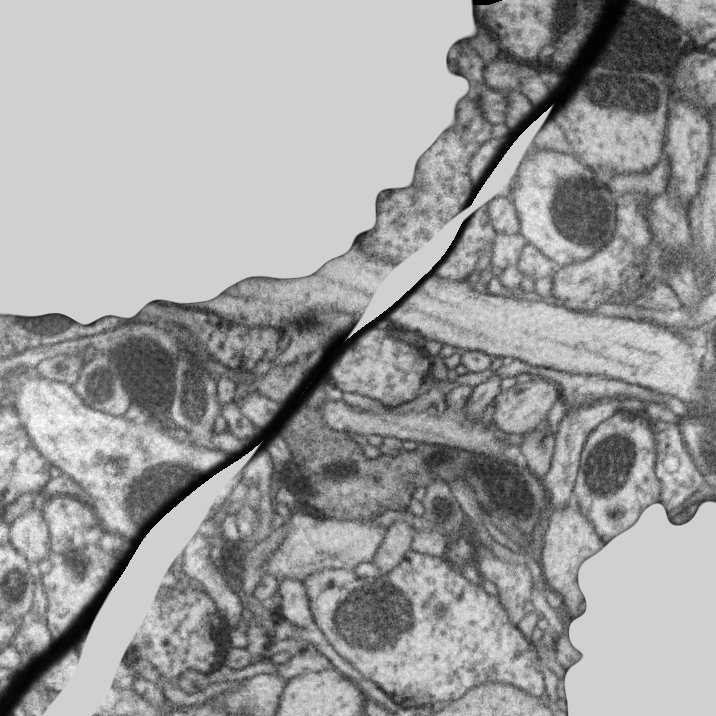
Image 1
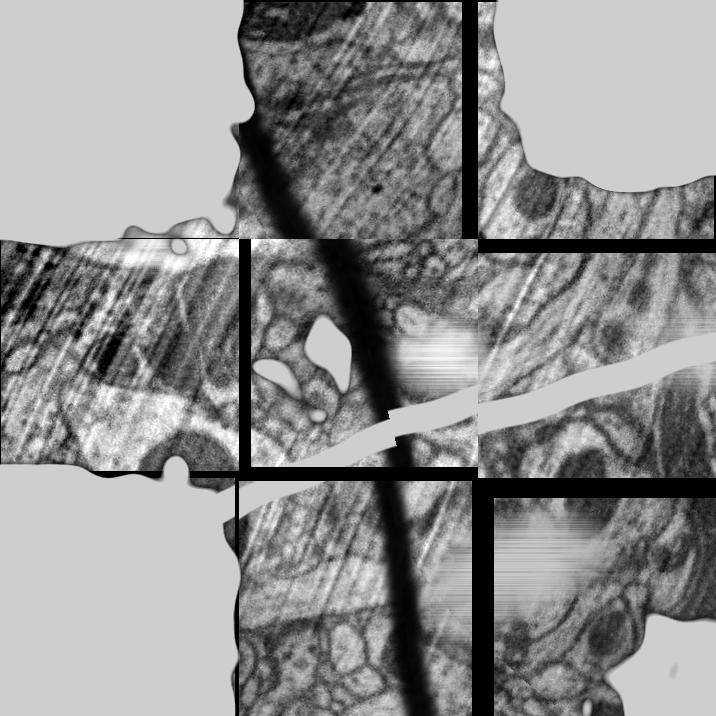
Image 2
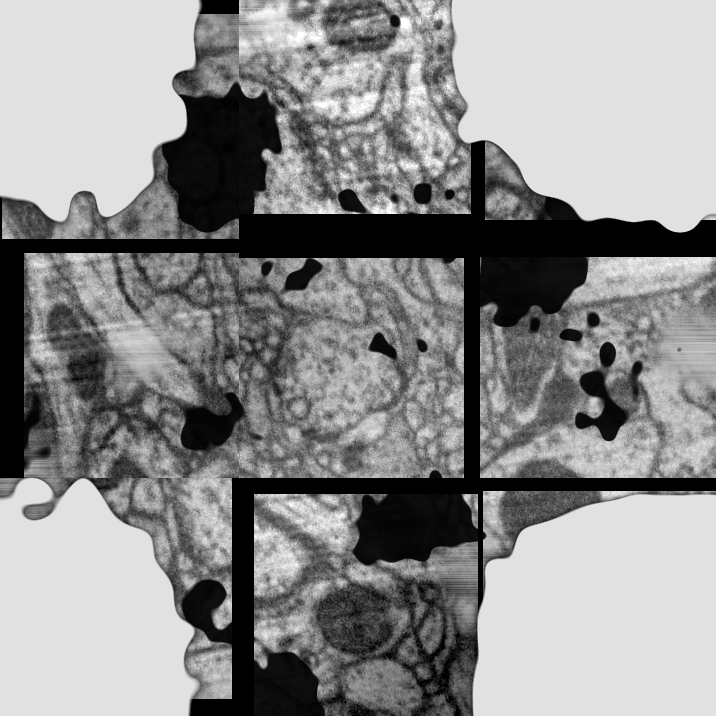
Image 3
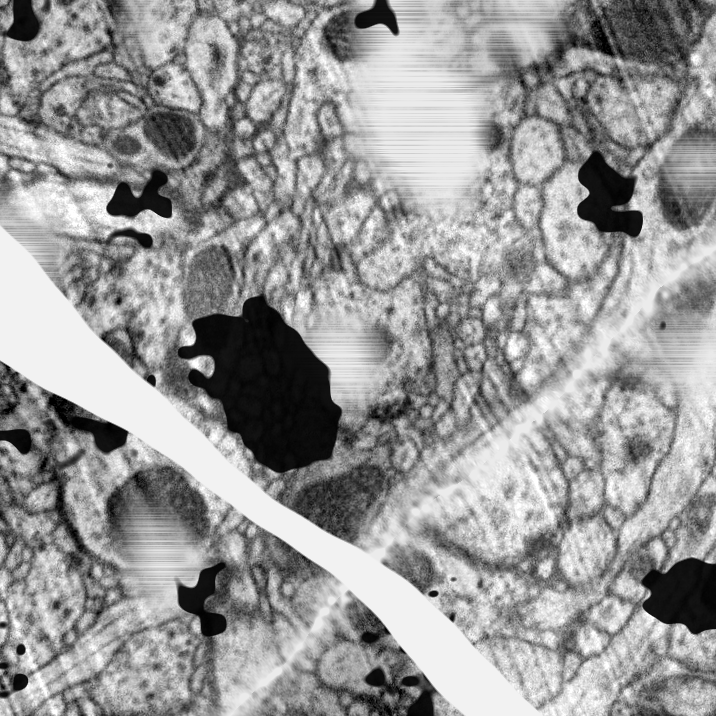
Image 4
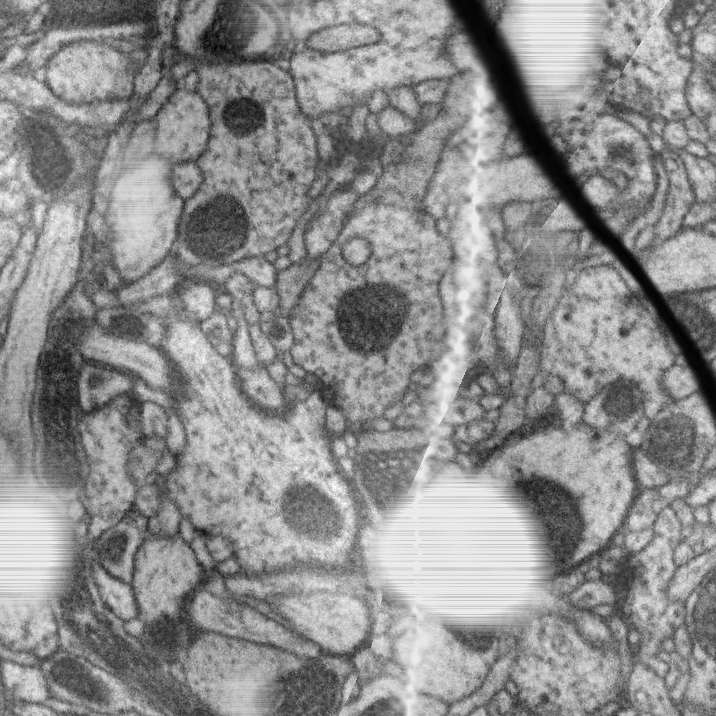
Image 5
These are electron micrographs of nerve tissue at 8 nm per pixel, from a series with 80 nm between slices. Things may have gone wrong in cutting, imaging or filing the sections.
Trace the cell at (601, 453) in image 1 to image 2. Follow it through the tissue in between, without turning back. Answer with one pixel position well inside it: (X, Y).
(607, 504)

